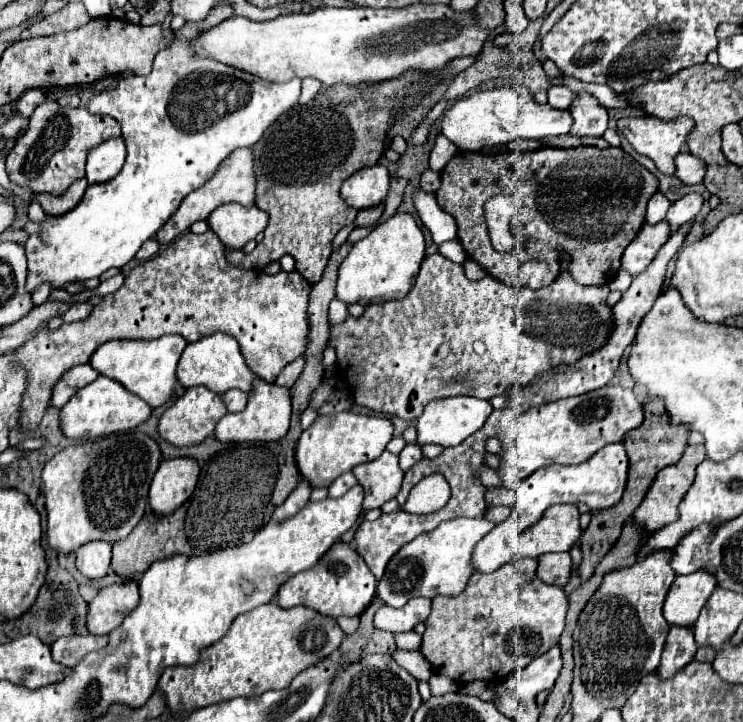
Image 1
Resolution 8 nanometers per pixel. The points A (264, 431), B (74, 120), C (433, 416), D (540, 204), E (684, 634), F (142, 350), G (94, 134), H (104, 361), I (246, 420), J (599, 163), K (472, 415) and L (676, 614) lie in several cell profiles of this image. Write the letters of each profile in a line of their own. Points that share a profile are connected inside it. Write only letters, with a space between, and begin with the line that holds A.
A I
B G
C K
D J
E
F H
L

